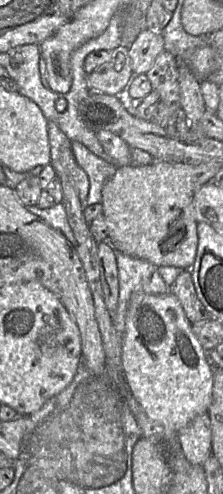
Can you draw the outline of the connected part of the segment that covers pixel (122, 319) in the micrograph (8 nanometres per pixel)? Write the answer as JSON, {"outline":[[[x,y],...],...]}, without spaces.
{"outline":[[[116,251],[119,279],[119,297],[117,308],[111,314],[112,324],[122,337],[125,331],[126,315],[133,293],[144,292],[152,295],[170,293],[158,271],[158,266],[147,260],[128,256]]]}

